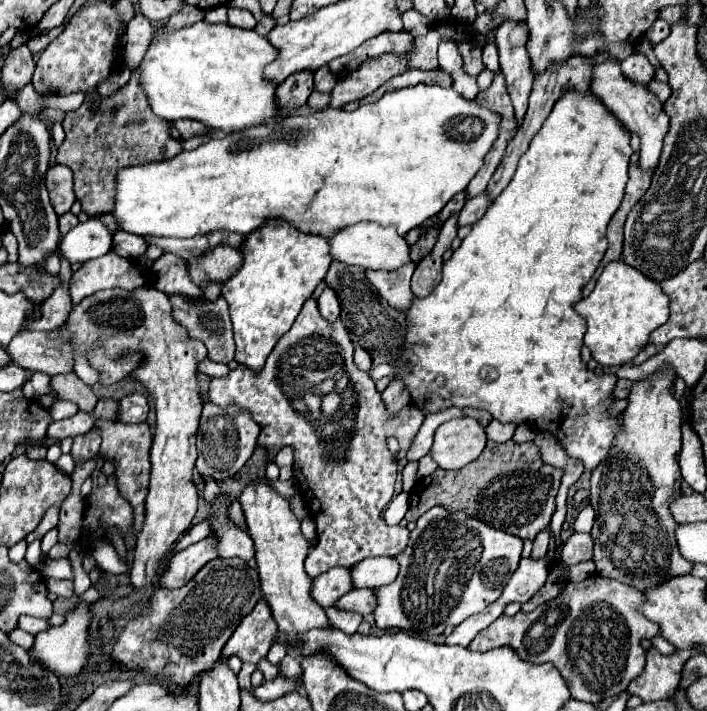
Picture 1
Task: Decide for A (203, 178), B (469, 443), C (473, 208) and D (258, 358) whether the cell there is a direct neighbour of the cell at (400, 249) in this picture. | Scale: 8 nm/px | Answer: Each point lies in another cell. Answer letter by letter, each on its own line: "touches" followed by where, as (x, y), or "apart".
A: touches (370, 221)
B: apart
C: apart
D: touches (329, 248)

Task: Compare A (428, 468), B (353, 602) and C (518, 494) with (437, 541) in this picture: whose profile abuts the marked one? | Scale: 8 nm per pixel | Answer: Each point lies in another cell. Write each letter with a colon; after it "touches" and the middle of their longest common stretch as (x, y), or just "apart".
A: apart
B: touches (375, 603)
C: touches (472, 517)

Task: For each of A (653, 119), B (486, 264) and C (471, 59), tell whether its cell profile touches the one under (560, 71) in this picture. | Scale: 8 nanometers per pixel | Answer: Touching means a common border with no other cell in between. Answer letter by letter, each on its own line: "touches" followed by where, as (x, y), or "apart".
A: touches (591, 72)
B: touches (536, 133)
C: apart

